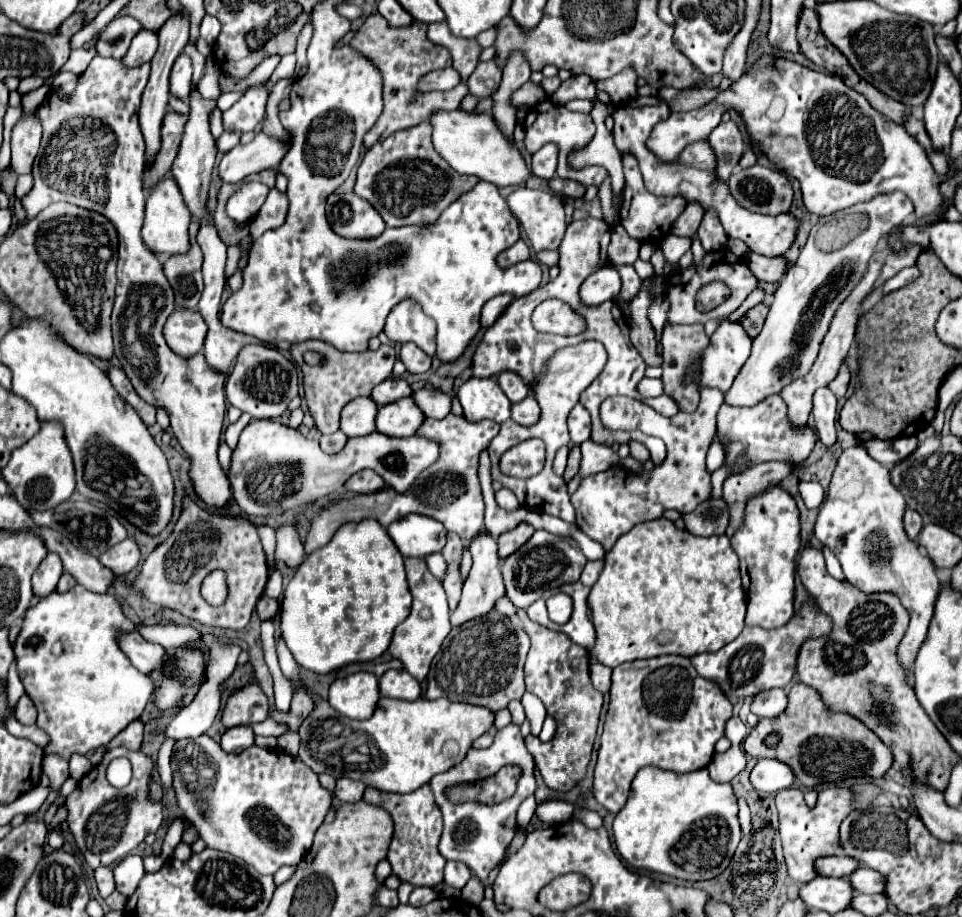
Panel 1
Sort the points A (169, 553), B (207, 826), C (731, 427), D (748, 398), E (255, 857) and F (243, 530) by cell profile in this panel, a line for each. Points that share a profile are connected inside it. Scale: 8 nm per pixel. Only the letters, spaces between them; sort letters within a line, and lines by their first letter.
A F
B E
C
D

